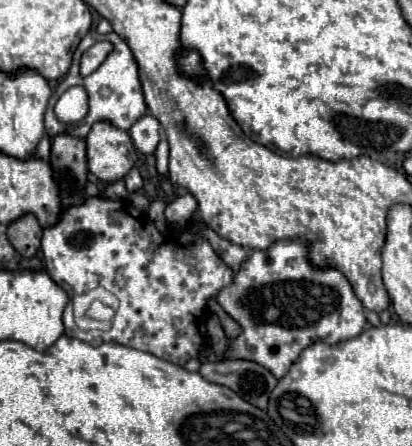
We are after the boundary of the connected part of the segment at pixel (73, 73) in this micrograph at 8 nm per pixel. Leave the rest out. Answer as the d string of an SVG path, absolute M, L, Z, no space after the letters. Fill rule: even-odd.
M90 30L80 46L76 48L74 52L74 62L72 62L72 68L68 70L68 74L64 76L64 80L58 84L58 88L54 90L50 102L48 102L48 110L46 110L46 132L50 136L56 136L56 134L74 134L74 136L86 136L90 126L96 122L96 120L110 120L114 126L122 128L122 130L130 130L132 124L146 114L146 104L144 104L144 94L142 94L142 84L140 84L140 78L138 78L138 64L132 56L132 50L130 46L116 34L116 32L110 32L110 34L98 34L96 30ZM98 40L112 40L114 44L114 52L104 60L104 64L90 76L80 76L78 72L78 64L80 64L80 56L84 50L88 50L88 42L98 42ZM72 86L82 86L86 88L86 94L88 94L88 114L84 116L84 120L80 124L64 124L56 118L54 114L54 104L56 100L62 96L62 92L66 88L72 88Z

